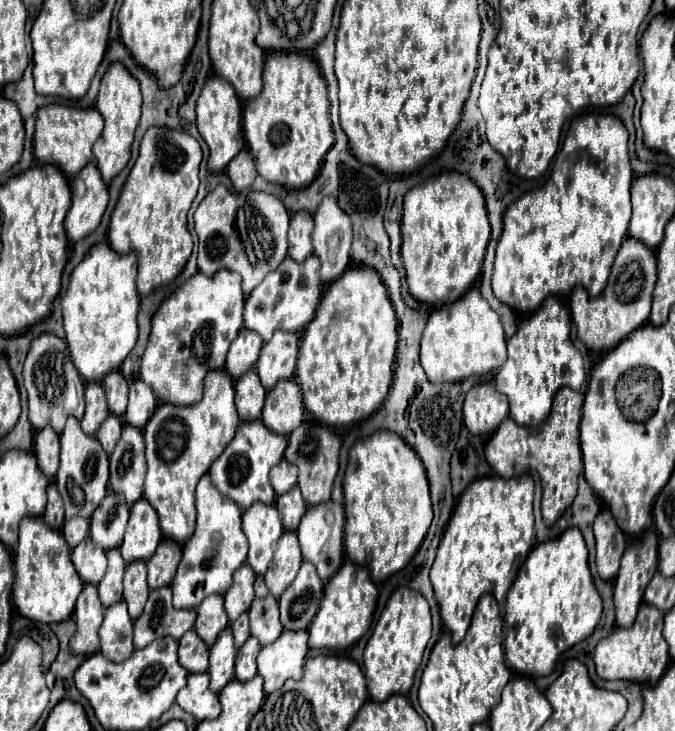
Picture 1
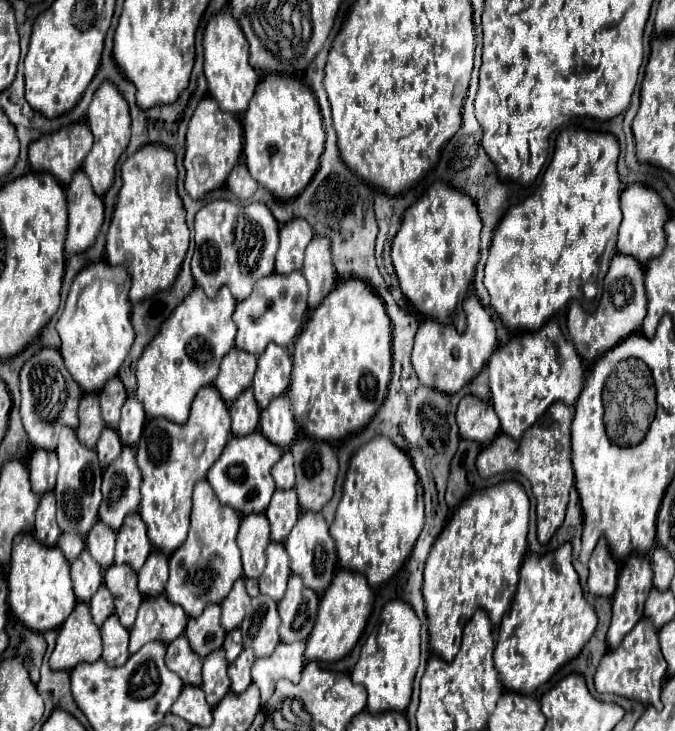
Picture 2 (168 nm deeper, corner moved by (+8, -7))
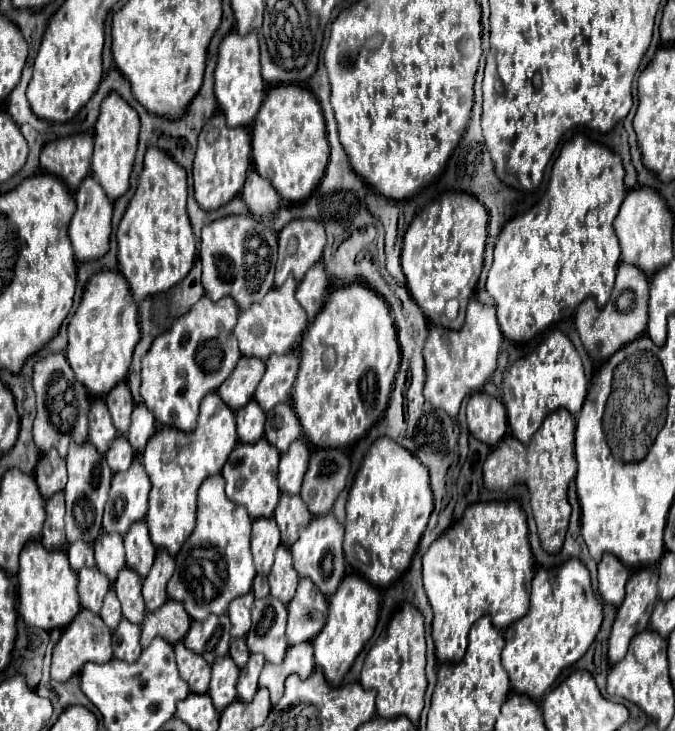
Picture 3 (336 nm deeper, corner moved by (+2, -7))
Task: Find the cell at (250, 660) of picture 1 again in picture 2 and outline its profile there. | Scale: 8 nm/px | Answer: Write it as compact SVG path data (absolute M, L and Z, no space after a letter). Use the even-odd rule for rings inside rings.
M244 649L238 655L238 659L234 663L230 663L228 675L230 675L230 681L232 681L232 687L230 689L234 693L242 693L252 683L252 679L250 679L250 667L252 667L254 659L256 657L254 657L252 649Z

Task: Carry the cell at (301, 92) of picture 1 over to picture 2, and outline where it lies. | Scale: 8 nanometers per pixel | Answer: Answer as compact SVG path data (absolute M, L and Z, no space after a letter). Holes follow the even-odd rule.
M274 73L266 75L258 83L256 95L242 117L242 127L244 127L244 161L250 175L276 199L288 201L300 195L300 191L304 191L304 187L310 183L312 175L316 173L318 159L324 151L324 125L312 89L308 89L308 85L304 85L300 79L294 77L274 75Z

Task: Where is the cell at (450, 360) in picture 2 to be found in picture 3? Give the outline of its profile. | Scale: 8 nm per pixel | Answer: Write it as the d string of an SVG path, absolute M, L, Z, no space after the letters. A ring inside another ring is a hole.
M476 297L470 299L466 309L466 321L462 329L450 331L442 327L432 327L424 345L424 361L426 361L426 381L424 381L424 397L436 409L446 411L456 417L462 399L472 393L484 389L488 379L492 377L498 361L502 345L502 331L496 321L496 307L480 303Z

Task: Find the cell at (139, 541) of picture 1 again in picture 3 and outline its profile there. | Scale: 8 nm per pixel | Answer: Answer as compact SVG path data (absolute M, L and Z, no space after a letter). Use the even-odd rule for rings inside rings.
M134 523L134 527L130 527L130 535L124 535L124 547L126 547L126 567L138 571L140 577L146 577L156 555L154 545L150 543L146 523Z

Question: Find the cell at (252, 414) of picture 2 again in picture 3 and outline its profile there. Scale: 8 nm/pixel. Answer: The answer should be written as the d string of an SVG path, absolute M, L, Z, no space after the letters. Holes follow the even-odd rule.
M254 399L236 411L236 423L238 423L238 439L240 443L256 443L264 437L264 423L266 413L254 403Z

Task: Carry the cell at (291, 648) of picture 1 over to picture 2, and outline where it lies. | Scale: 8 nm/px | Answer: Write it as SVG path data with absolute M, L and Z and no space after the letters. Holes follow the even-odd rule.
M304 641L292 645L280 643L272 655L256 659L252 665L252 681L260 689L262 703L270 699L274 685L280 679L298 683L302 667L304 667Z

